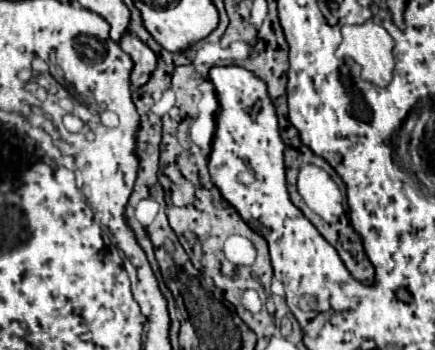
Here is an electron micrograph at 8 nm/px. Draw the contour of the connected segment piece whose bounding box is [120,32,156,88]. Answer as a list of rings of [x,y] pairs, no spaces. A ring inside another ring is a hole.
[[[126,32],[122,36],[120,42],[122,50],[126,54],[130,54],[132,62],[134,62],[134,70],[132,70],[132,84],[136,88],[144,86],[150,80],[150,74],[156,70],[156,54],[136,36],[132,36],[130,32]]]

